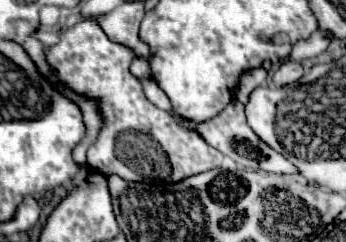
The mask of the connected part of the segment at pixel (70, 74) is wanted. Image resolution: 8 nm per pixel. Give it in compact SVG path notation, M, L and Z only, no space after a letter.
M85 16L81 22L77 22L71 28L65 28L59 32L59 42L51 48L47 48L47 64L51 72L59 78L61 84L71 88L75 94L85 96L89 100L95 100L99 106L99 112L103 116L103 126L99 130L97 140L87 150L87 164L95 168L97 172L105 176L119 176L123 180L137 180L137 182L149 182L149 180L161 180L161 182L181 182L187 176L201 174L211 168L219 168L223 162L223 154L209 144L201 140L197 132L183 130L165 110L159 110L155 104L147 100L143 94L141 80L131 74L129 66L135 60L135 52L123 44L115 44L103 28L99 28L99 22L93 16Z

